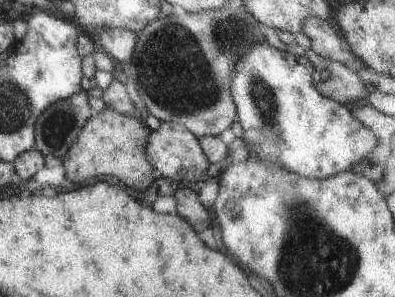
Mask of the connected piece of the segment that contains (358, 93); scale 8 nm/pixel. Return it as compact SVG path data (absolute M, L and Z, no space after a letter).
M310 48L303 54L316 71L327 70L329 79L313 83L317 94L332 99L334 102L345 104L360 104L367 99L364 83L358 78L355 71L345 67L335 60L323 58L315 54Z

